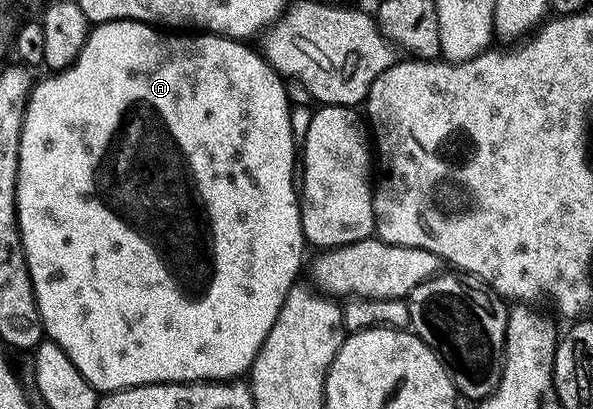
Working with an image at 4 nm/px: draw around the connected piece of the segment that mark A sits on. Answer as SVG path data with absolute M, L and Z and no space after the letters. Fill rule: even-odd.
M119 19L109 23L93 26L88 32L88 40L78 53L78 57L65 71L49 74L35 84L32 94L28 96L28 104L24 110L24 120L20 130L20 148L18 149L18 177L16 178L16 216L20 226L20 240L26 257L26 265L32 282L32 292L38 305L38 313L44 322L45 336L51 342L63 349L66 357L74 361L78 373L86 377L86 381L97 393L121 391L127 387L145 387L147 383L203 383L205 381L232 381L243 373L251 372L252 362L260 351L262 341L266 341L266 333L274 325L278 317L278 309L286 301L288 291L297 282L296 274L300 271L300 262L304 259L306 240L302 229L300 216L300 196L298 183L292 178L298 175L298 139L292 136L292 111L288 98L288 87L281 75L273 69L263 54L256 51L247 42L230 39L226 35L211 33L173 33L168 29L161 29L151 23L140 23L136 19Z

